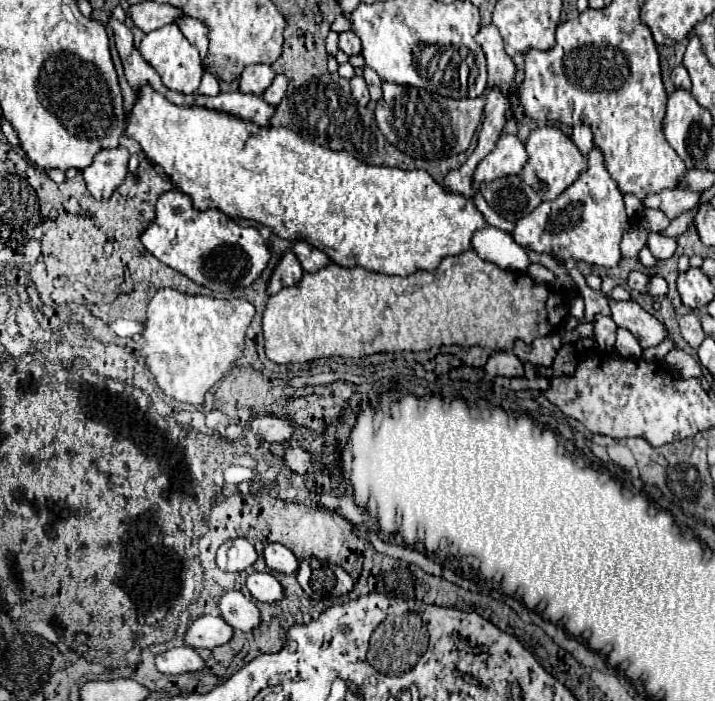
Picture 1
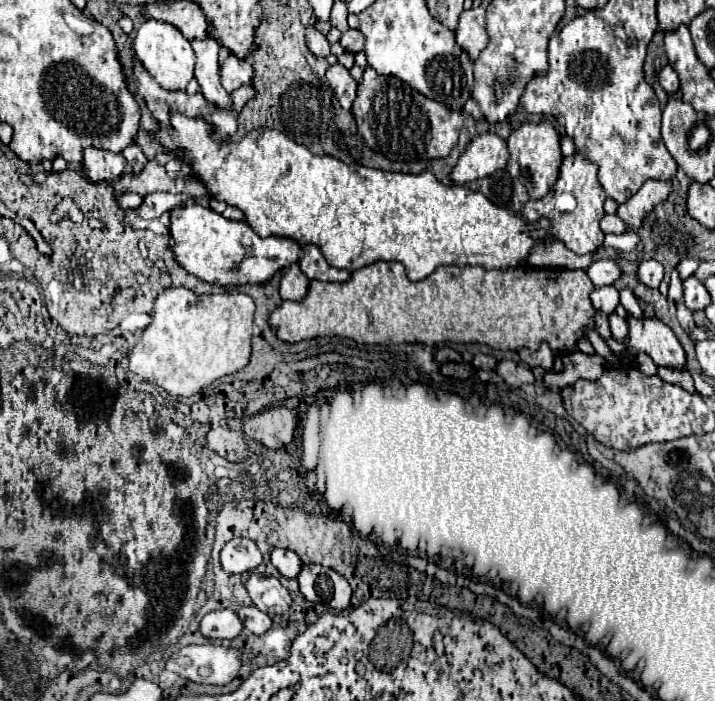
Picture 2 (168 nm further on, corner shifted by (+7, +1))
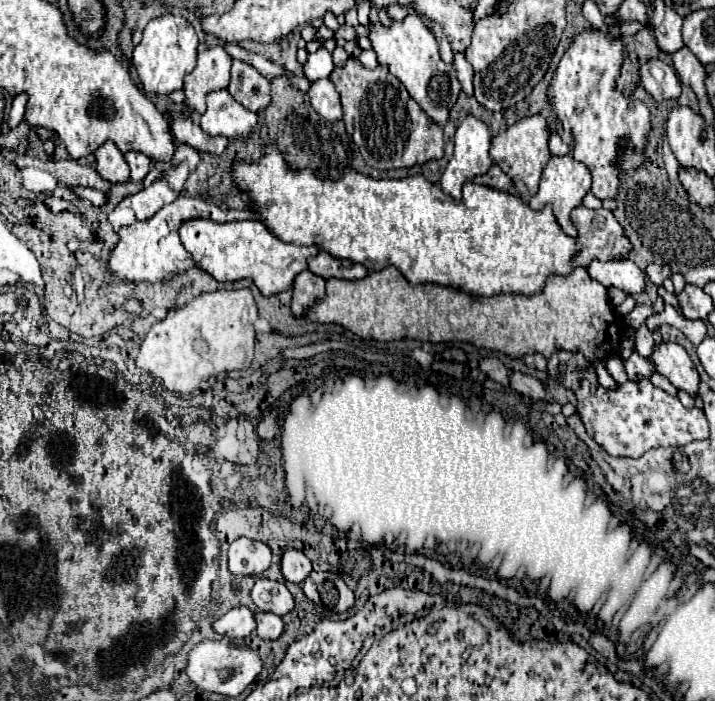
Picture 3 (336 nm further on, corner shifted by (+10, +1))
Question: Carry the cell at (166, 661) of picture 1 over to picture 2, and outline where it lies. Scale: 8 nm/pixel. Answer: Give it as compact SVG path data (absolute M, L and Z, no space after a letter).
M185 646L167 660L167 670L197 684L231 684L241 670L241 650L225 646Z

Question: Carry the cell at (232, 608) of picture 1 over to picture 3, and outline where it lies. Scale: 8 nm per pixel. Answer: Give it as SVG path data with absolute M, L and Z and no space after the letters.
M256 612L256 634L264 640L274 640L282 634L284 624L282 618L272 612Z

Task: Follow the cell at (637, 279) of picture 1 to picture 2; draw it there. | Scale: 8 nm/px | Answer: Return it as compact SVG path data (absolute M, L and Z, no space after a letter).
M645 260L639 266L639 282L647 284L649 288L659 288L661 280L663 280L663 264L659 264L657 260Z

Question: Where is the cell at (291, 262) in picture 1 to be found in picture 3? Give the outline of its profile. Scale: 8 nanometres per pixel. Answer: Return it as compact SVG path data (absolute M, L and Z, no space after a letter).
M304 270L294 280L290 308L292 312L296 312L296 316L300 316L322 296L324 296L324 278L312 274L310 270Z

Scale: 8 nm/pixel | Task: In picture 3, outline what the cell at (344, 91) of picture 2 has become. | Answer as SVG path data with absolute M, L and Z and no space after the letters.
M320 78L312 82L308 90L310 102L314 110L328 122L336 122L342 118L342 104L340 104L340 94L336 92L336 86L332 84L332 78Z

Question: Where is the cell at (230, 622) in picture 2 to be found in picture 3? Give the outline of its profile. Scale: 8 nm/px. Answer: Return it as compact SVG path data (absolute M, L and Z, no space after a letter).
M240 606L240 608L232 608L230 612L226 612L222 618L218 618L212 624L214 632L218 632L220 636L228 636L228 638L246 638L254 628L254 614Z

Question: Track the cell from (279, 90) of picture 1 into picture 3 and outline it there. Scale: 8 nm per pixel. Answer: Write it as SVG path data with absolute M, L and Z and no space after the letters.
M234 60L232 78L228 92L236 102L240 102L250 112L258 112L270 102L270 82L262 74L258 74L250 64L242 60Z

